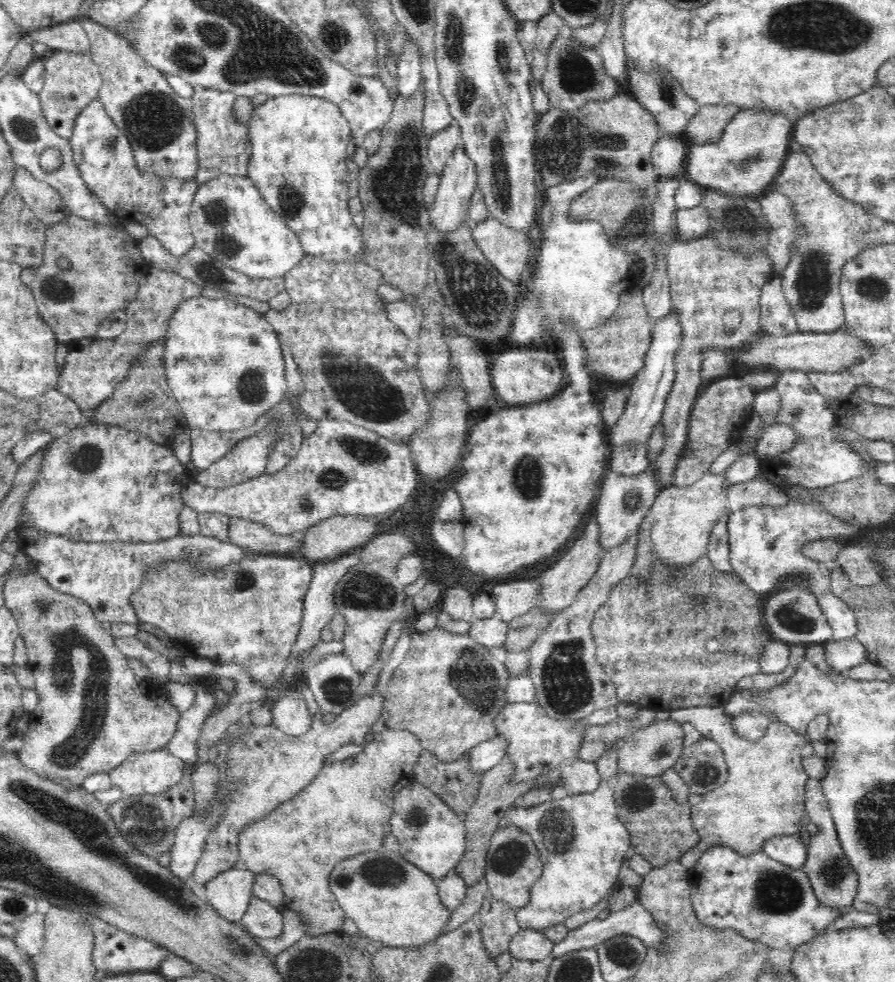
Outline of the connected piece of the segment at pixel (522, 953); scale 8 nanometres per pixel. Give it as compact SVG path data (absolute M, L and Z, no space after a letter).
M521 928L512 936L509 951L514 959L547 961L554 945L543 932Z

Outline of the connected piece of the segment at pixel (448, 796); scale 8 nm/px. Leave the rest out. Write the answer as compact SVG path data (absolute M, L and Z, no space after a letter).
M423 750L418 757L414 767L412 780L436 794L456 815L462 816L473 806L478 796L482 774L470 771L468 766L469 753L464 754L460 760L454 762L440 762L434 754Z

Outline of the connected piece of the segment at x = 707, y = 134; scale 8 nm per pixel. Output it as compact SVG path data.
M708 104L702 106L699 111L690 119L684 134L694 144L716 144L728 122L732 120L741 108L735 104Z

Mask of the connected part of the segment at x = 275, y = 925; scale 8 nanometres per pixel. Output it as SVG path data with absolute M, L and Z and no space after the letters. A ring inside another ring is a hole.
M252 895L250 906L240 923L257 938L278 938L283 930L283 915L272 904Z

